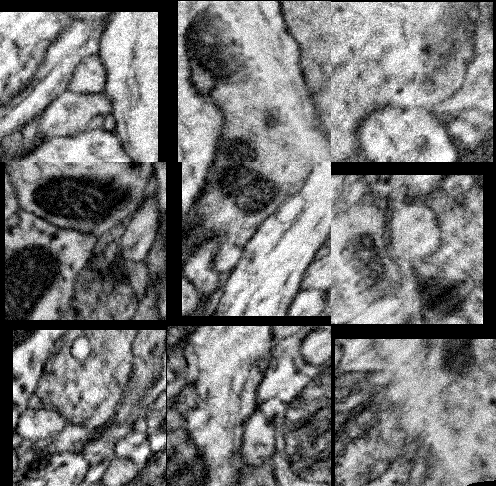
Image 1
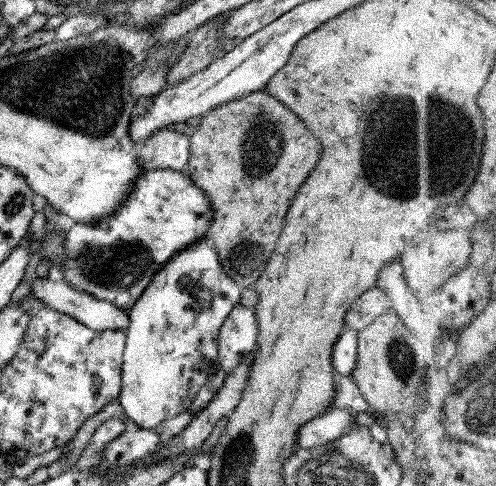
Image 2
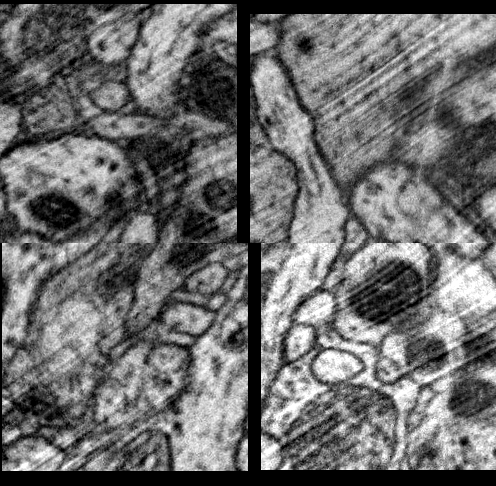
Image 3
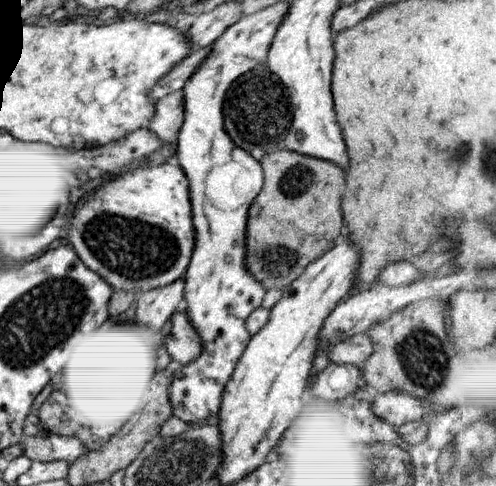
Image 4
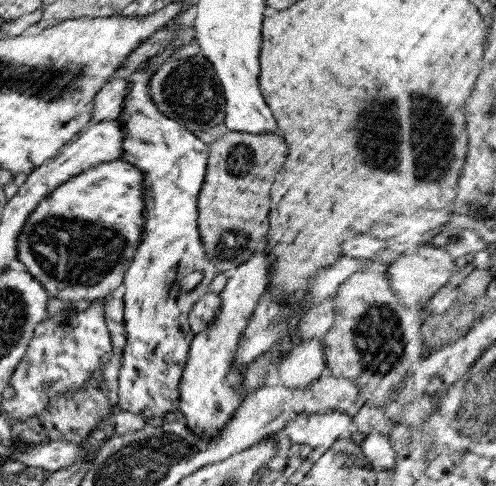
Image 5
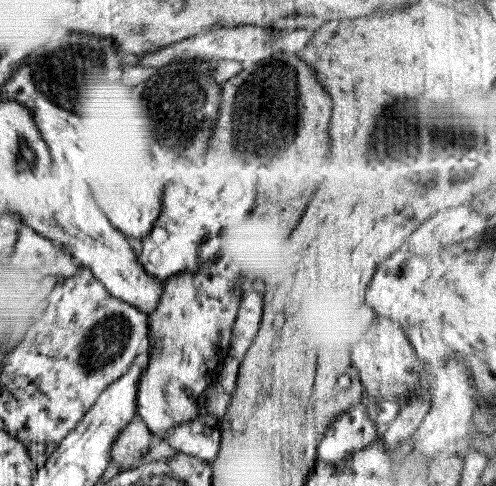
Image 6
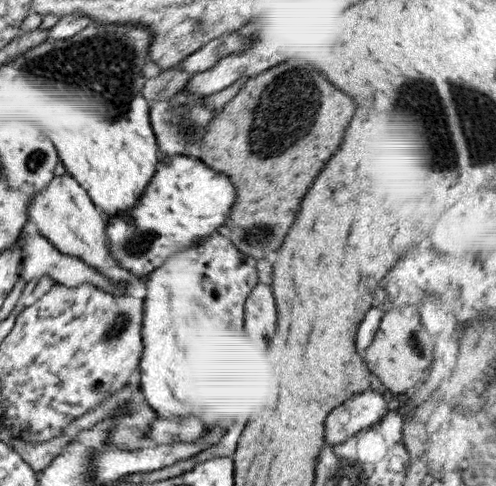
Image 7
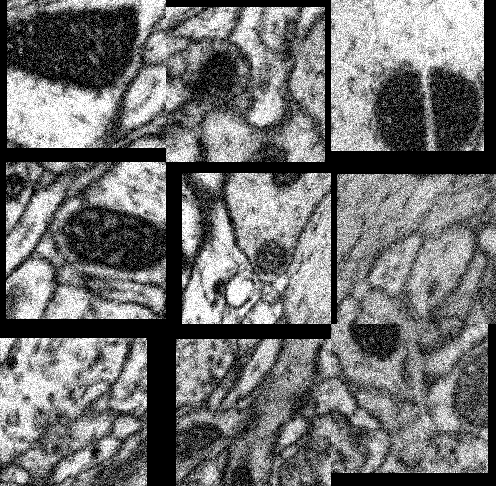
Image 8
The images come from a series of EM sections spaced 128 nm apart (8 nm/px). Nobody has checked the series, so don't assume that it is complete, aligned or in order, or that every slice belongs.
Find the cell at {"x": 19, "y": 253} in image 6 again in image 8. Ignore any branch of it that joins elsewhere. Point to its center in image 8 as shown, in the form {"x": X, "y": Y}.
{"x": 154, "y": 297}

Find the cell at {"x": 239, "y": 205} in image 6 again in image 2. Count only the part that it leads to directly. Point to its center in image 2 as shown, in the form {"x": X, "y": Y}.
{"x": 166, "y": 213}

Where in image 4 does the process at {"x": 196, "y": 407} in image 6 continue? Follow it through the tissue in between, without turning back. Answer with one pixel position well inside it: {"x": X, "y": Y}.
{"x": 220, "y": 292}

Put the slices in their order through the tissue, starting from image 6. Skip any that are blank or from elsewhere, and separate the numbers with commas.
6, 7, 2, 8, 5, 4, 1, 3

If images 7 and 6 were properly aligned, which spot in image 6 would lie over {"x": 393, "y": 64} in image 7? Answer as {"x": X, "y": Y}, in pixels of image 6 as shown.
{"x": 376, "y": 75}

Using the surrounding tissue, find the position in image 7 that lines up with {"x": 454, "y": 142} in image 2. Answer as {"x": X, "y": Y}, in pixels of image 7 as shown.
{"x": 483, "y": 117}

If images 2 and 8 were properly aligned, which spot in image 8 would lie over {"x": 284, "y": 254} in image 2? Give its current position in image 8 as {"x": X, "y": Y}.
{"x": 302, "y": 255}

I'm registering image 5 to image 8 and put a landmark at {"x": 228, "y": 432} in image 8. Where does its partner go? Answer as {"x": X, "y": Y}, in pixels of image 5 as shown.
{"x": 201, "y": 452}

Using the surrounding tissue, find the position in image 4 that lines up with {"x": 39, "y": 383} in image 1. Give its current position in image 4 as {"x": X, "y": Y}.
{"x": 36, "y": 406}

